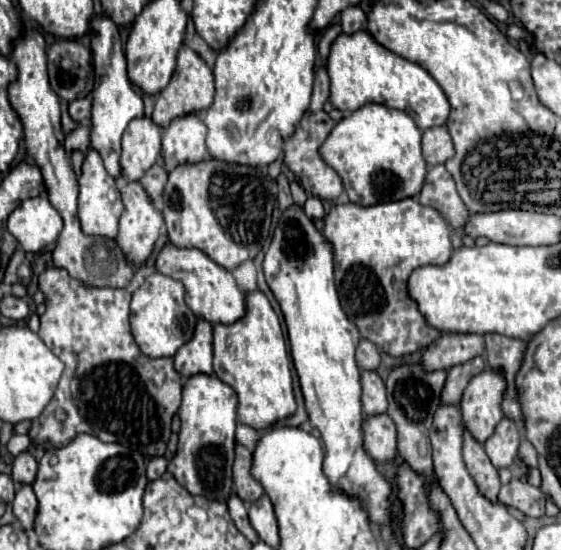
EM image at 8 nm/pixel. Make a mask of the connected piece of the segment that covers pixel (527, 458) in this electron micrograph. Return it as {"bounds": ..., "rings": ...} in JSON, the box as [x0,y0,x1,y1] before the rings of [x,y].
{"bounds":[519,438,539,468],"rings":[[[523,438],[523,442],[521,442],[521,446],[519,446],[519,458],[523,460],[523,464],[527,464],[527,466],[531,466],[531,468],[537,468],[537,466],[539,466],[539,462],[537,462],[537,450],[535,450],[535,446],[533,446],[529,440],[525,440],[525,438]]]}

